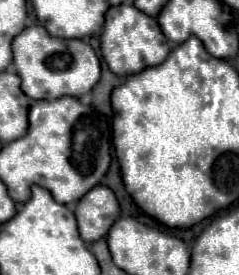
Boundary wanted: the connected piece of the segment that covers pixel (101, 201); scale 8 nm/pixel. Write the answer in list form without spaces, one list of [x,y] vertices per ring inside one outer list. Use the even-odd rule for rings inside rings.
[[[95,186],[87,192],[75,210],[81,240],[91,244],[105,238],[111,224],[119,218],[119,204],[115,194],[107,186]]]

